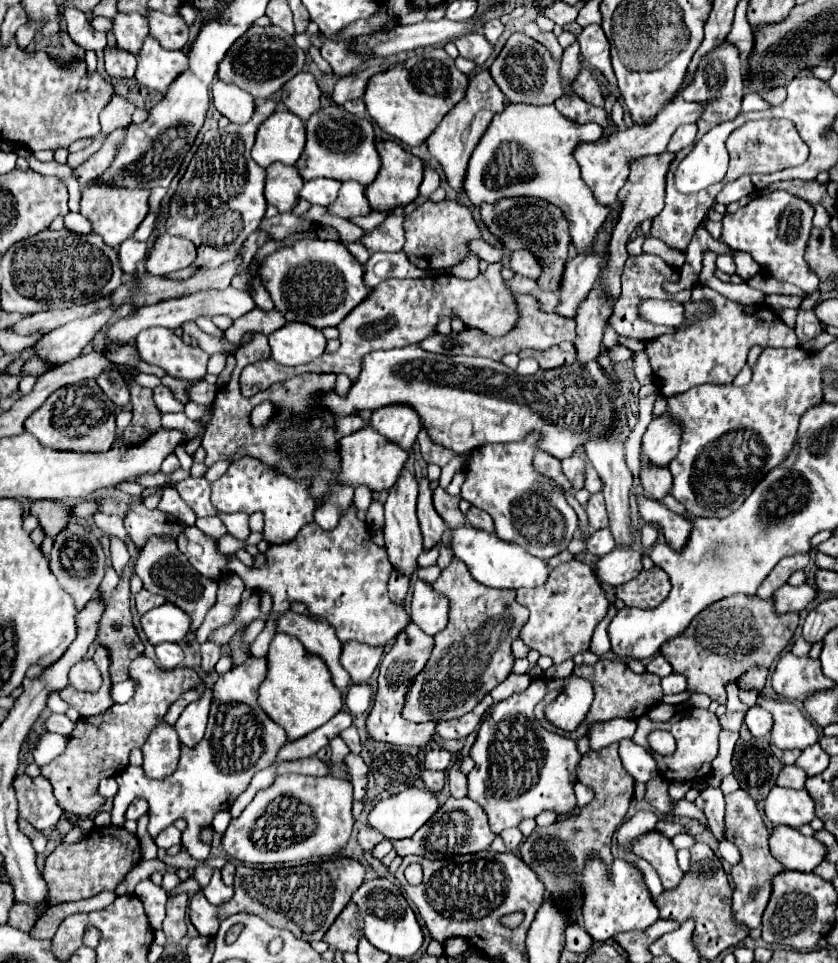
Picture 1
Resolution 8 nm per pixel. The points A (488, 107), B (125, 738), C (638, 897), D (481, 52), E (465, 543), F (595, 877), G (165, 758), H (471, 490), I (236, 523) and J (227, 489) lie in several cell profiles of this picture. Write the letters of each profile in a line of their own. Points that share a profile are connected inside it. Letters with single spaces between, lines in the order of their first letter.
A
B
C F
D
E
G
H
I
J

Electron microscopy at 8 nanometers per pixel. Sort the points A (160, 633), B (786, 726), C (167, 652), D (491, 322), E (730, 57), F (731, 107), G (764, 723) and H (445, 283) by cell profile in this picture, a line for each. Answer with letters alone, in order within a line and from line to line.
A
B
C
D H
E F
G

